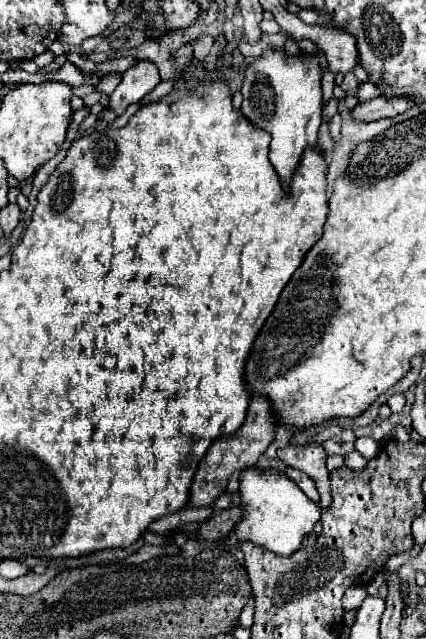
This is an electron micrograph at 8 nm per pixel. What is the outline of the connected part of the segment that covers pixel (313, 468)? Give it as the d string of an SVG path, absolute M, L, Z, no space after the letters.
M289 444L287 448L279 450L281 462L285 462L291 468L297 468L305 472L317 486L319 490L319 506L329 508L331 502L331 488L329 488L329 472L325 468L327 454L319 444L305 444L305 446L293 446Z

